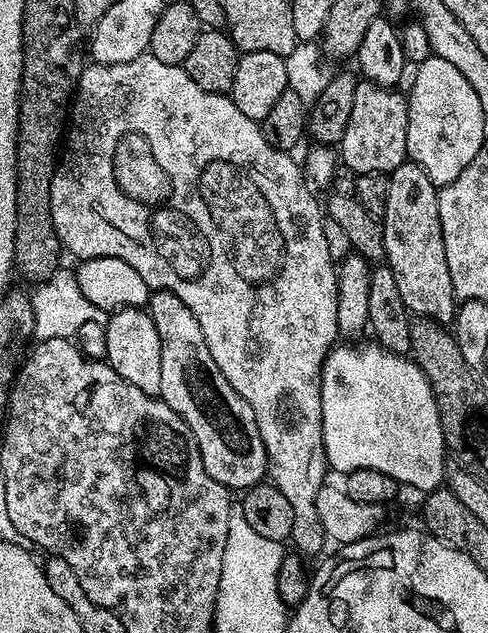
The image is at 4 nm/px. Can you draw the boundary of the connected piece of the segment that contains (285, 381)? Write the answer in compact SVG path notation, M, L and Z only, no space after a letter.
M148 51L139 55L139 59L131 59L131 63L89 63L82 69L81 77L77 80L63 148L51 179L51 219L66 254L74 253L77 259L87 261L100 257L123 259L123 263L128 263L135 267L135 271L139 271L143 283L147 283L150 290L173 293L183 299L187 307L191 307L191 315L195 315L195 319L199 319L199 327L203 327L203 339L207 339L207 351L211 351L211 359L215 359L227 383L231 383L231 387L235 387L235 391L243 395L247 403L251 403L251 411L255 411L255 423L259 423L259 435L265 448L268 480L276 489L283 491L287 503L291 503L291 512L295 514L291 523L292 548L302 558L309 559L316 553L323 552L325 545L327 546L315 499L327 484L325 473L329 469L323 443L321 368L339 337L336 321L338 266L327 252L327 235L323 235L325 217L322 202L320 205L313 198L314 190L302 166L298 162L296 165L291 158L293 157L288 152L276 149L268 141L258 122L247 119L247 115L243 115L239 107L235 107L232 96L203 91L203 87L199 87L199 83L195 83L195 79L191 79L189 72L182 66L163 63Z

